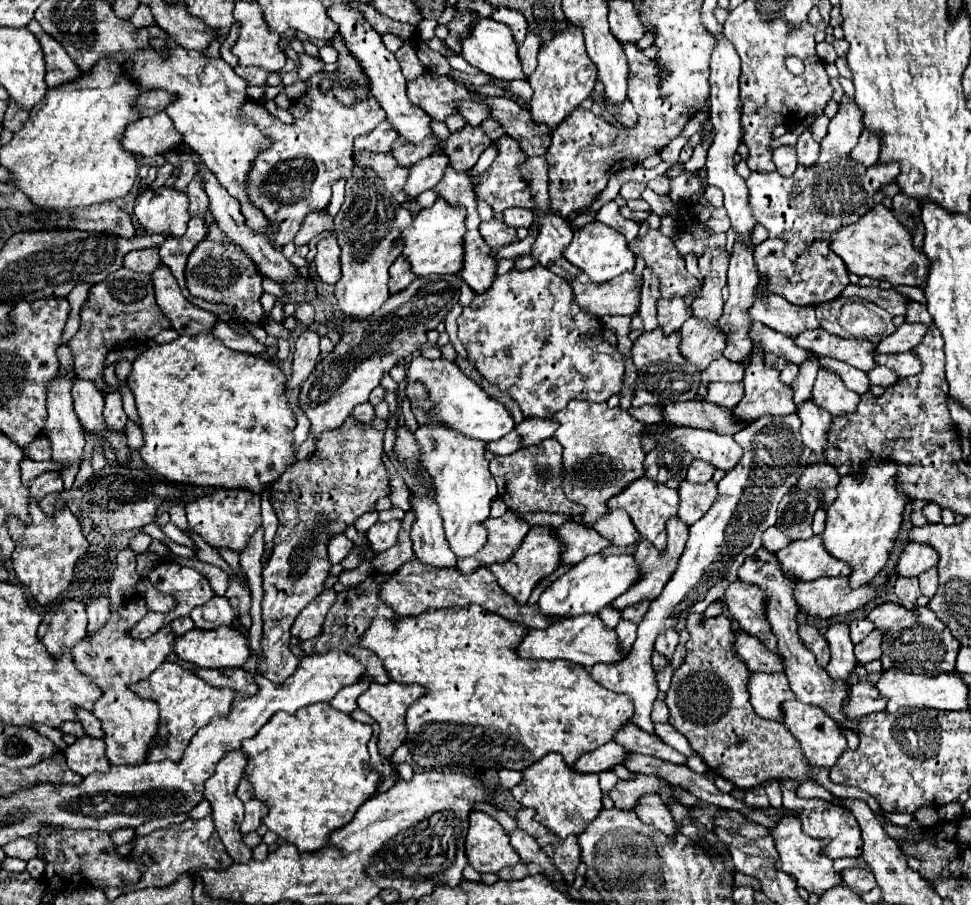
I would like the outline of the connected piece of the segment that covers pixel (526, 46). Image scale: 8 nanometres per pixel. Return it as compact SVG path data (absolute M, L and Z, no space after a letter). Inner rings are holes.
M527 32L525 42L519 46L519 58L521 58L521 64L525 68L525 76L529 76L535 70L539 48L541 48L539 36L535 36L533 32Z

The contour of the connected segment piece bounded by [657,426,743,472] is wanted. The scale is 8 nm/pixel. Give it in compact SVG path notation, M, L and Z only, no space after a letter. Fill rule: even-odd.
M679 426L675 430L661 432L657 436L657 440L659 442L675 440L683 448L687 448L687 452L691 452L693 458L707 460L715 468L725 470L725 472L735 468L743 456L743 448L739 448L739 444L733 440L733 436L723 436L723 434L711 432L711 430L701 430L701 428Z

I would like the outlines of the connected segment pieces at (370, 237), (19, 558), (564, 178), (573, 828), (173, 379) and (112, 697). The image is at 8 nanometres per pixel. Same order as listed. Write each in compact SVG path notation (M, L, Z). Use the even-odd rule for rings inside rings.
M353 166L351 180L345 184L345 202L335 216L335 236L341 246L341 280L335 284L339 308L351 318L365 318L389 298L389 266L403 250L401 232L413 222L411 212L385 190L381 180L367 180L361 166Z
M31 498L29 514L31 514L31 524L27 526L15 516L7 516L9 534L17 544L13 552L13 566L15 566L17 578L25 586L29 586L29 592L35 592L35 600L41 606L45 606L45 604L51 604L59 596L59 592L63 592L71 584L73 568L77 560L85 554L89 542L83 536L83 530L69 508L55 510L53 516L47 516L39 508L39 502Z
M635 42L623 44L629 62L629 90L627 98L633 102L637 112L637 124L633 128L617 130L603 116L595 116L591 110L577 108L571 112L563 124L555 130L551 148L547 150L549 162L549 210L557 216L569 216L579 208L591 206L593 198L607 186L611 174L617 172L617 166L627 168L641 164L647 156L659 154L673 138L677 138L687 122L695 116L695 108L673 106L659 92L659 76L663 74L659 60L643 56Z
M555 752L543 756L541 760L531 764L531 768L525 768L521 774L523 780L515 788L511 788L513 798L525 808L533 808L537 812L535 820L555 832L561 840L565 840L569 834L583 832L583 828L587 828L587 824L591 824L591 820L595 820L595 816L603 808L599 776L575 772L571 766L565 764L563 756Z
M213 334L179 336L175 342L147 348L133 362L133 372L127 378L145 436L141 458L149 468L173 484L223 490L241 488L261 494L295 462L295 416L285 396L285 382L287 378L277 364L261 356L233 352Z
M123 618L107 623L93 634L87 634L73 646L73 660L83 674L91 676L93 682L103 690L103 696L95 702L93 714L101 720L105 730L105 756L111 764L143 764L159 728L159 706L155 700L147 700L129 690L131 682L147 678L159 668L165 658L173 652L175 636L169 626L155 632L147 640L133 640L123 633ZM119 623L119 626L118 626Z

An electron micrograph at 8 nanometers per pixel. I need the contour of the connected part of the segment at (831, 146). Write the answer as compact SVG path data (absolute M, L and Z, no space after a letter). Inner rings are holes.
M843 96L843 100L839 102L839 112L831 118L829 134L821 142L819 164L825 164L837 156L849 156L849 152L857 146L861 132L863 112L855 104L855 100Z

